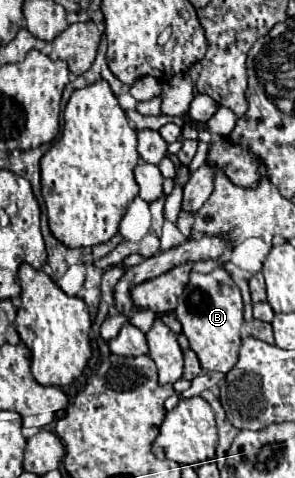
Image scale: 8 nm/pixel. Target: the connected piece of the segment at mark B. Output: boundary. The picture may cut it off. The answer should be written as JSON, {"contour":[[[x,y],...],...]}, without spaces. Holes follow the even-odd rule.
{"contour":[[[215,267],[207,275],[191,271],[189,285],[181,293],[175,315],[183,325],[183,333],[189,339],[191,349],[199,357],[203,371],[229,373],[235,367],[241,345],[239,331],[241,331],[241,321],[244,320],[243,301],[239,287],[233,283],[233,279],[223,267]],[[223,287],[229,287],[233,295],[223,295]]]}

